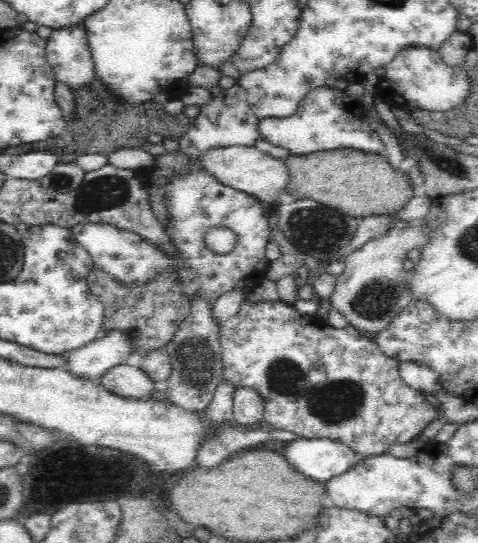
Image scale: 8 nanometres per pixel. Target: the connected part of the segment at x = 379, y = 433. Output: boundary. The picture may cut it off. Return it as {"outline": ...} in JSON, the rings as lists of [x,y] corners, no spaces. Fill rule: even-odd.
{"outline":[[[245,298],[240,305],[238,312],[219,325],[219,347],[221,354],[221,381],[227,382],[235,389],[244,388],[256,391],[263,400],[262,421],[267,424],[270,430],[284,430],[288,434],[294,434],[296,438],[320,438],[320,440],[340,441],[348,445],[352,452],[359,458],[369,458],[391,452],[393,446],[404,446],[418,439],[420,434],[434,422],[436,409],[430,404],[423,393],[410,388],[400,376],[399,362],[383,355],[373,339],[362,336],[360,331],[352,325],[345,328],[335,328],[327,323],[317,314],[312,316],[302,316],[296,309],[280,298],[276,300],[255,300]]]}

